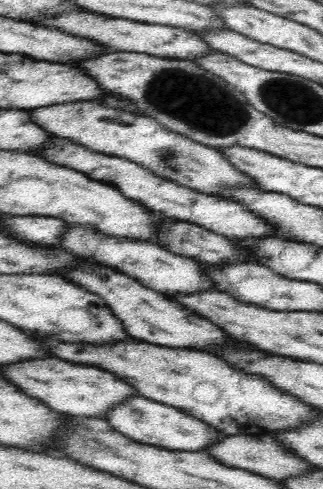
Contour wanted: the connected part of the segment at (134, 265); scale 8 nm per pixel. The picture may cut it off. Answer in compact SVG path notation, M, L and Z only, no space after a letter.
M68 225L66 233L68 235L62 241L64 249L76 253L81 258L92 260L94 263L112 267L120 274L140 282L144 287L156 293L168 295L168 298L216 290L214 282L203 266L198 265L192 258L176 255L158 244L104 237L89 227L79 225Z

